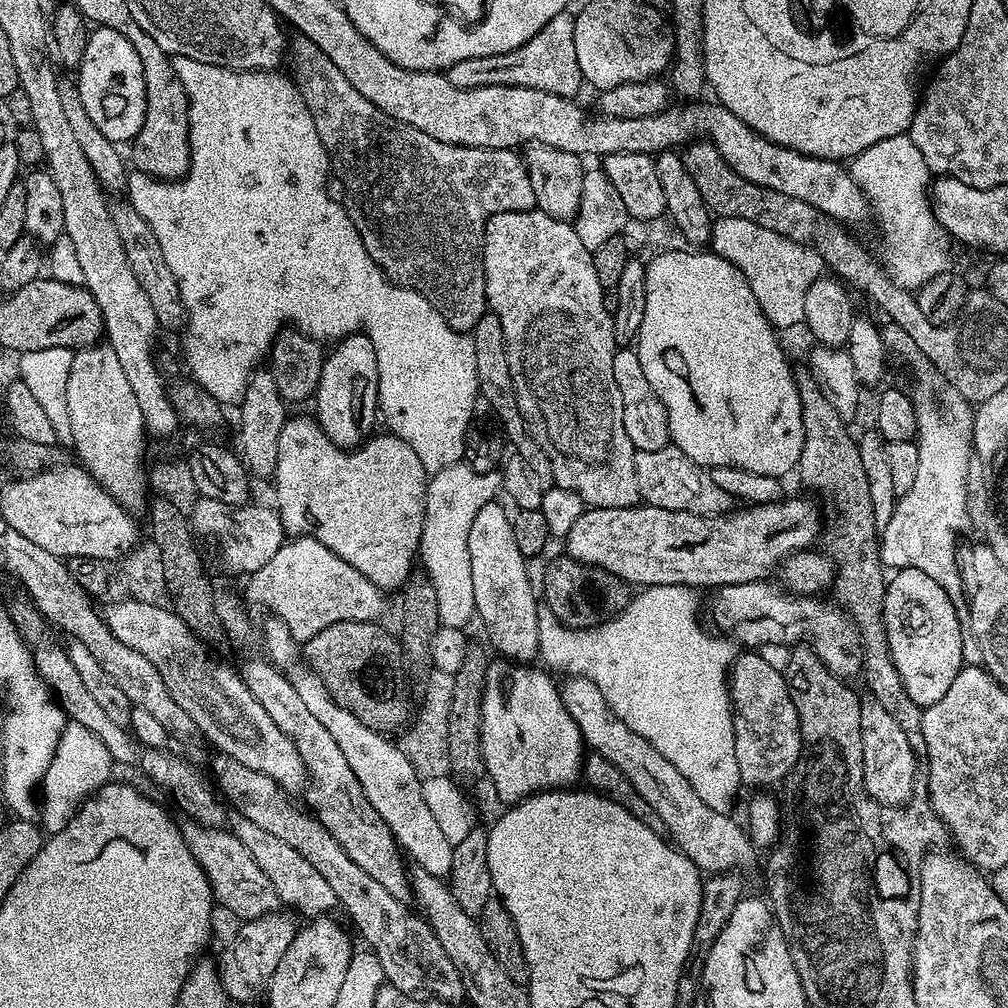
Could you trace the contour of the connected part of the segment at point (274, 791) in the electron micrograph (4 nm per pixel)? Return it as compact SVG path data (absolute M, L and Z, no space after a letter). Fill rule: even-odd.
M216 754L213 757L212 776L216 779L215 787L219 795L232 808L236 807L243 819L254 822L254 826L262 826L262 830L274 834L274 838L282 838L286 846L294 846L294 850L298 850L298 854L302 854L302 858L306 858L306 862L310 862L310 866L314 866L314 870L326 878L330 890L334 890L339 907L344 907L345 914L352 919L353 926L368 943L365 945L376 955L378 962L382 962L384 979L389 985L409 994L424 994L428 990L431 997L445 1002L465 997L464 984L457 967L450 961L423 916L411 907L408 909L405 901L394 898L394 894L374 882L374 878L370 878L370 874L366 874L366 870L362 870L362 866L358 866L358 862L354 862L350 854L338 846L330 830L322 827L309 811L303 807L295 808L288 801L291 799L276 781L266 774L250 770L250 766L242 766L242 762L229 756Z

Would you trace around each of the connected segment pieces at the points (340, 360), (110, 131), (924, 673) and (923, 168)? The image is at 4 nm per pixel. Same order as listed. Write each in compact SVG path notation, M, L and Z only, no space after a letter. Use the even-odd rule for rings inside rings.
M348 334L333 352L324 357L322 374L314 393L314 419L330 442L339 448L355 448L364 443L373 431L372 419L377 419L376 371L378 362L368 336Z
M96 26L89 31L75 81L90 122L94 122L94 126L98 126L108 140L131 142L138 130L142 130L146 114L142 58L138 58L138 50L134 50L134 46L130 46L130 42L126 42L118 30Z
M902 568L895 573L896 577L887 581L884 589L884 618L886 636L889 638L889 652L893 664L901 676L901 684L905 686L910 698L914 700L922 710L934 706L950 690L954 678L958 678L960 669L965 667L964 637L965 625L962 623L961 613L957 612L954 602L934 582L934 578L922 574L922 570Z
M905 134L891 136L882 142L874 142L874 146L870 146L852 157L850 171L854 182L858 182L858 186L864 191L871 215L874 220L876 216L877 222L880 223L880 244L884 247L882 265L888 272L888 277L898 286L915 290L922 287L930 278L934 278L934 274L949 271L948 244L950 245L950 237L942 225L937 222L936 215L932 213L930 173L922 158L922 150L918 150L918 146L914 146L912 137Z

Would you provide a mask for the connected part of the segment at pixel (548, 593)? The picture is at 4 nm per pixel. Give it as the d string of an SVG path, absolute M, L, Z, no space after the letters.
M567 554L550 561L544 572L543 603L567 628L593 628L605 624L627 606L629 599L630 585L625 580L619 580L601 568L573 560Z

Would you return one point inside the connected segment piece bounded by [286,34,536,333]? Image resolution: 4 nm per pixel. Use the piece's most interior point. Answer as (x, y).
(420, 206)

